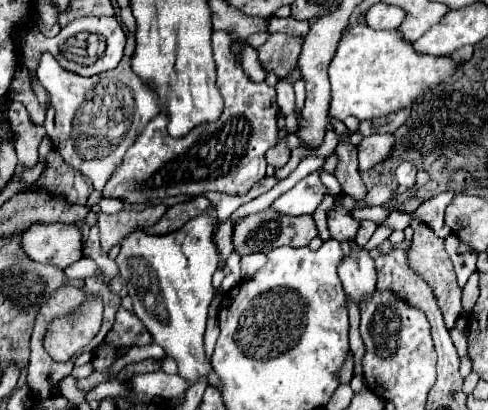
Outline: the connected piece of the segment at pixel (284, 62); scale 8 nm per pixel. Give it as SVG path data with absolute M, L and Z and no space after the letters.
M271 34L269 40L259 46L259 62L265 72L275 74L277 78L285 78L287 72L297 66L297 56L301 52L303 40L289 34Z

